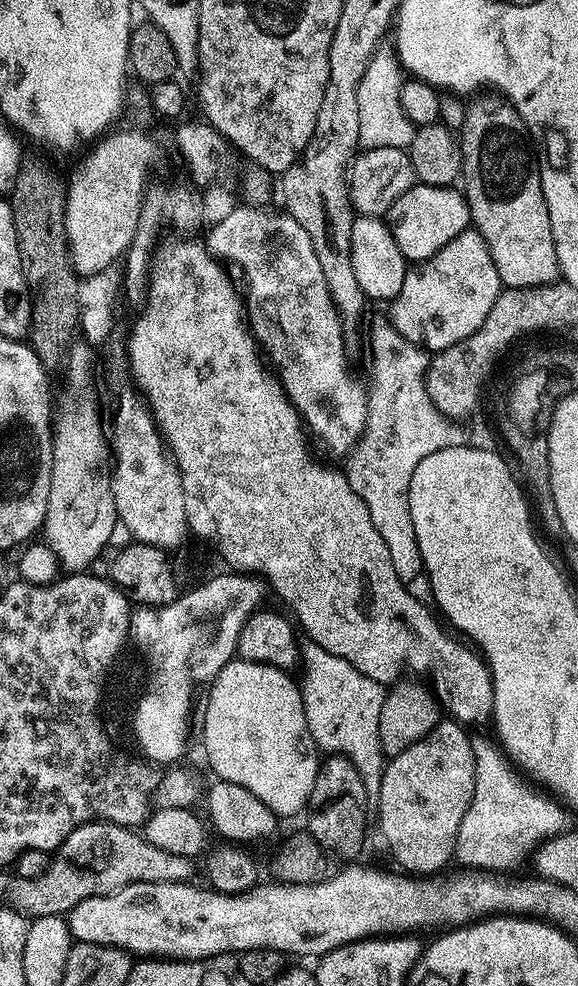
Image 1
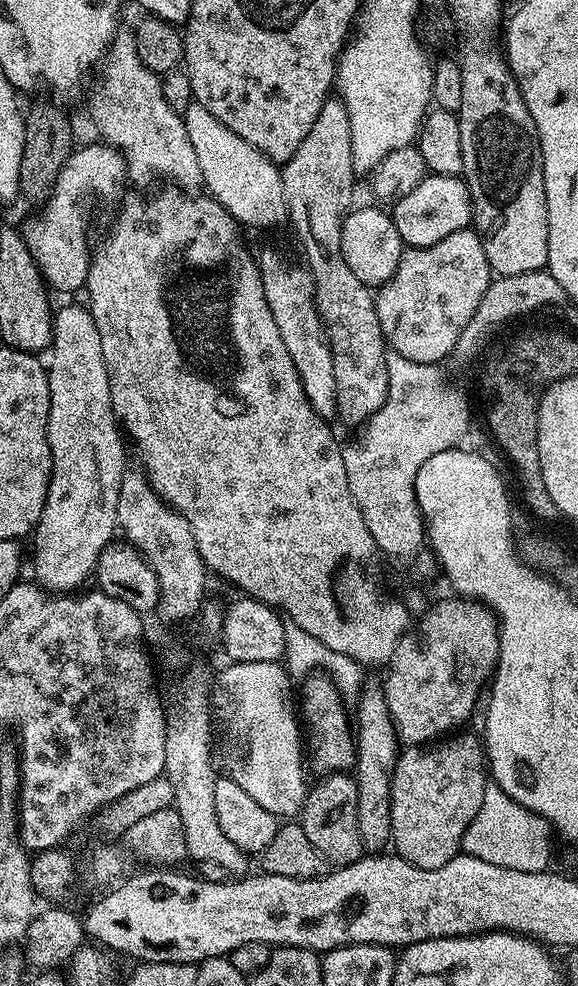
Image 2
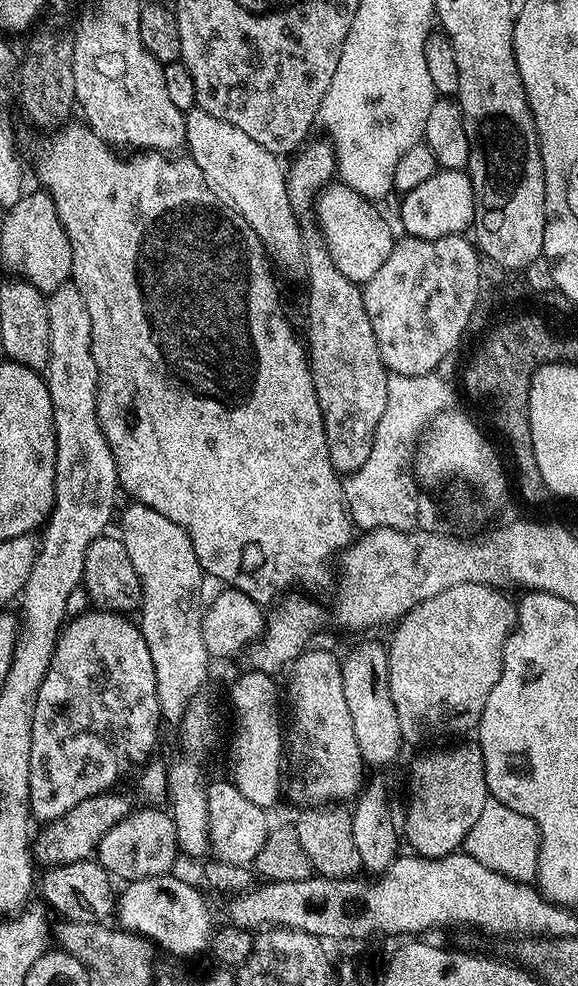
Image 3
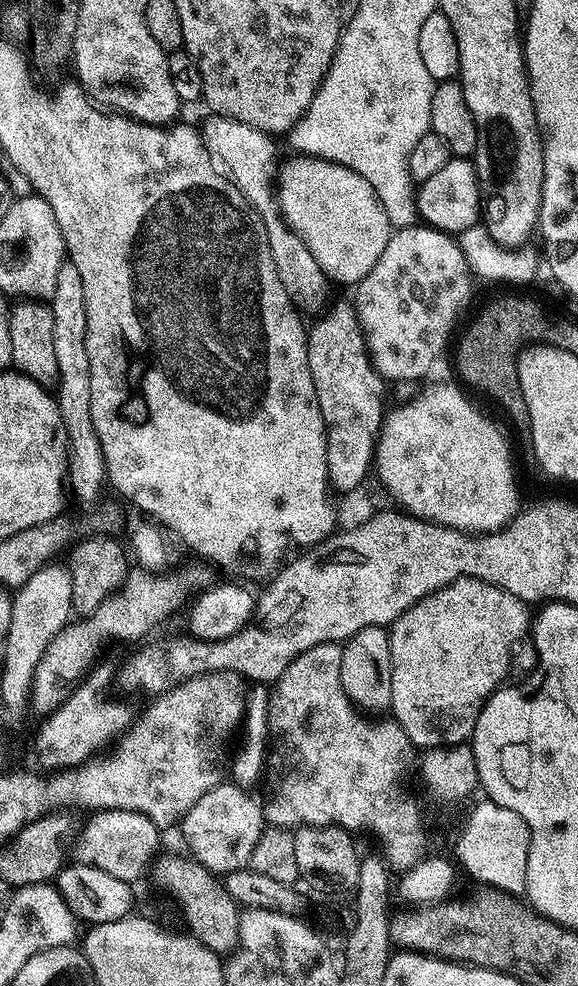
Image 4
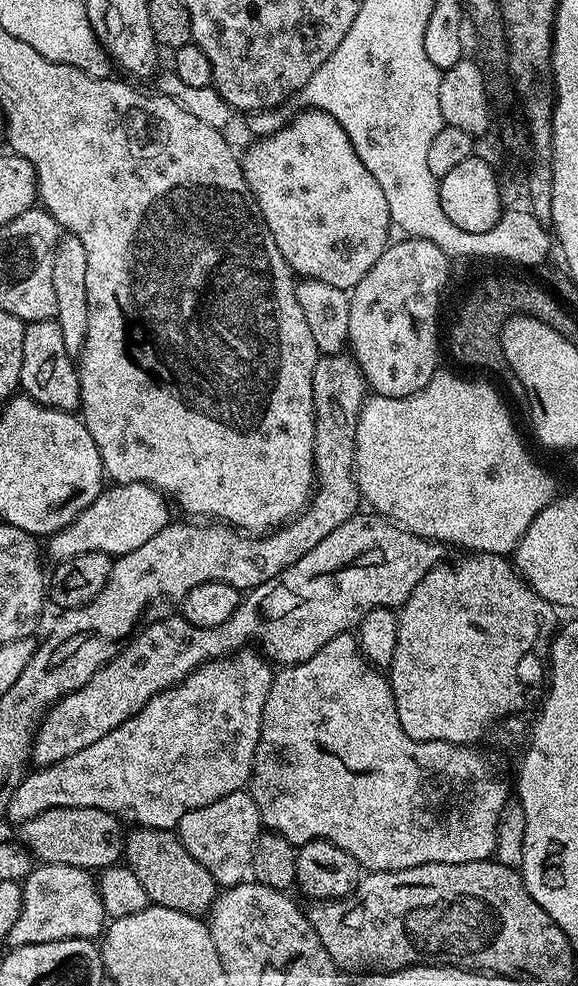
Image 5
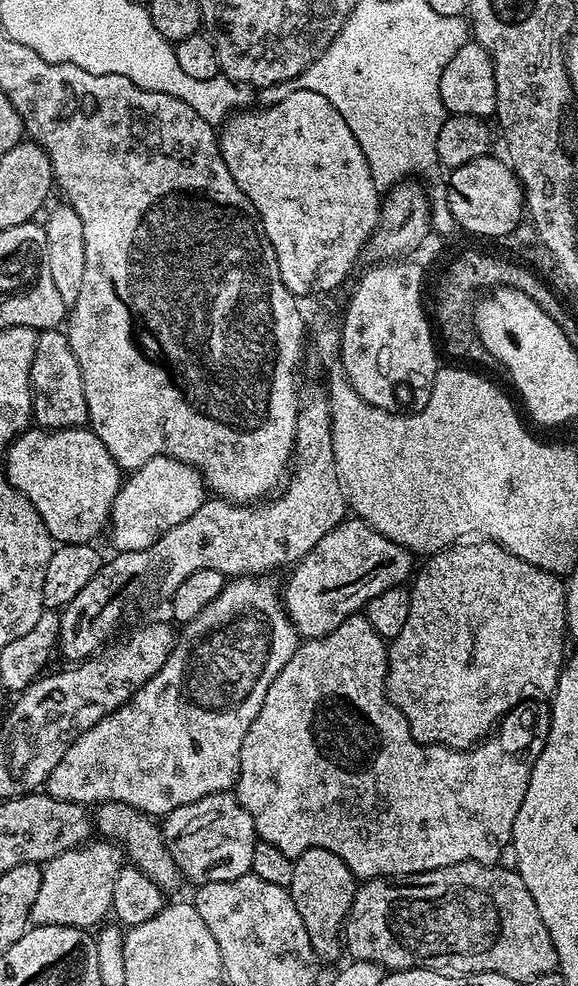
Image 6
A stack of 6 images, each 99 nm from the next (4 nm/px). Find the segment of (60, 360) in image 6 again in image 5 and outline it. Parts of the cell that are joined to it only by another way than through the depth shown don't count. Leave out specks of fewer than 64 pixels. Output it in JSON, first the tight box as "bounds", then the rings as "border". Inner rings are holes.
{"bounds":[20,318,80,413],"border":[[[55,318],[25,323],[22,334],[20,388],[23,395],[34,398],[34,402],[47,408],[70,413],[75,413],[80,408],[78,364],[66,350],[66,342],[62,339],[62,330]]]}

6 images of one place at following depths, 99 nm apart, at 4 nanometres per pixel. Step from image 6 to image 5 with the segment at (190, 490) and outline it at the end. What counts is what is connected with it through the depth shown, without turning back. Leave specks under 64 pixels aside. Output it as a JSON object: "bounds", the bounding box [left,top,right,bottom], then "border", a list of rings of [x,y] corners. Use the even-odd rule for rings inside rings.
{"bounds":[47,483,170,562],"border":[[[113,483],[105,487],[90,506],[86,506],[74,522],[47,537],[48,552],[56,562],[87,552],[105,552],[113,558],[130,554],[130,550],[138,550],[138,546],[150,542],[158,530],[170,523],[167,503],[165,493],[151,484]]]}

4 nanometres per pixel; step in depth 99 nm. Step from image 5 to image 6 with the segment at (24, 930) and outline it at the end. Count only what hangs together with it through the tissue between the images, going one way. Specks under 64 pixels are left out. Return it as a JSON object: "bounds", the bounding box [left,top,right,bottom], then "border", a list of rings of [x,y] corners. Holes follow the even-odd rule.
{"bounds":[31,840,123,930],"border":[[[105,840],[91,841],[48,860],[41,869],[42,883],[31,907],[31,921],[35,925],[70,925],[85,930],[97,927],[112,909],[114,883],[123,864],[123,851]]]}

